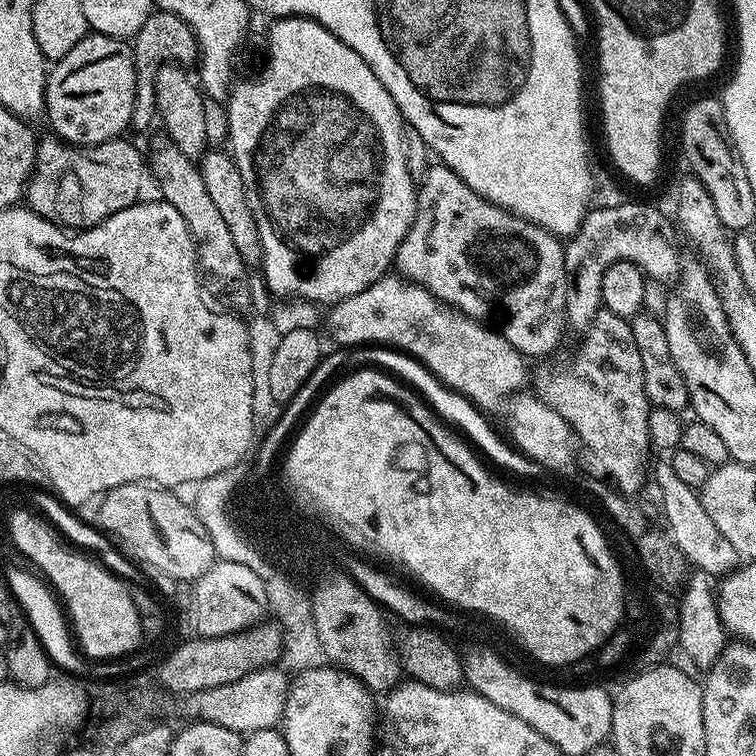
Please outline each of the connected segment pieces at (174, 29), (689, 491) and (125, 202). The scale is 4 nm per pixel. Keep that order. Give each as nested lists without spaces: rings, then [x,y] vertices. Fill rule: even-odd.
[[[156,10],[146,18],[146,22],[142,22],[142,30],[138,30],[132,44],[132,57],[136,63],[136,97],[130,128],[131,131],[140,132],[148,124],[148,112],[150,116],[156,107],[154,82],[160,67],[171,63],[185,66],[195,65],[198,60],[198,49],[194,34],[186,26],[186,22],[182,22],[182,18],[178,18],[176,14]]]
[[[663,458],[657,463],[655,461],[650,476],[661,487],[660,498],[667,522],[666,530],[689,565],[712,578],[720,578],[735,571],[740,562],[739,552],[719,533],[717,526],[705,512],[699,493],[677,477],[669,459]]]
[[[51,138],[52,140],[41,139],[36,146],[36,165],[32,167],[32,175],[28,178],[26,185],[26,204],[32,211],[37,212],[42,218],[46,218],[50,222],[60,225],[65,230],[83,230],[92,228],[96,224],[101,224],[108,216],[118,214],[118,210],[126,210],[132,204],[137,203],[141,199],[140,187],[144,184],[144,172],[146,176],[146,160],[140,157],[140,152],[132,144],[127,144],[124,138],[108,140],[105,144],[94,144],[91,146],[77,146],[75,144],[66,144],[59,138]]]

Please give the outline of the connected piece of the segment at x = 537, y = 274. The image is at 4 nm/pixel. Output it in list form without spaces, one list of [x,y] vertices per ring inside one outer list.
[[[439,162],[429,166],[419,177],[416,190],[416,217],[398,246],[394,268],[413,284],[421,284],[449,308],[456,309],[471,320],[487,321],[487,316],[500,312],[498,331],[525,358],[548,356],[566,333],[566,266],[564,244],[544,228],[499,208],[482,198],[454,170]]]

